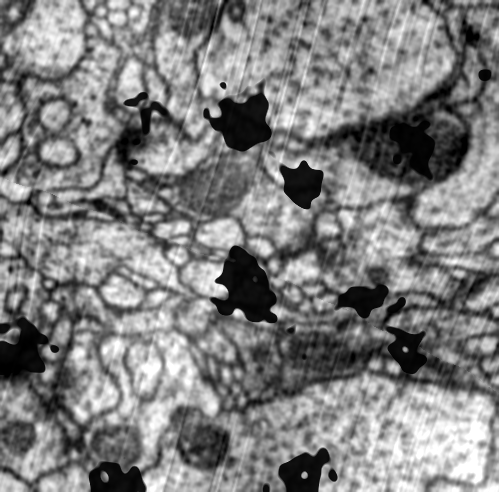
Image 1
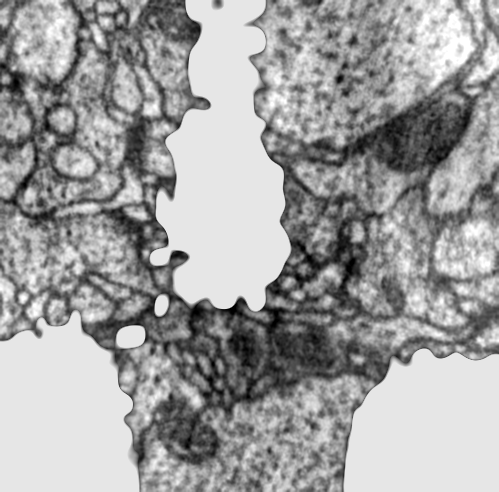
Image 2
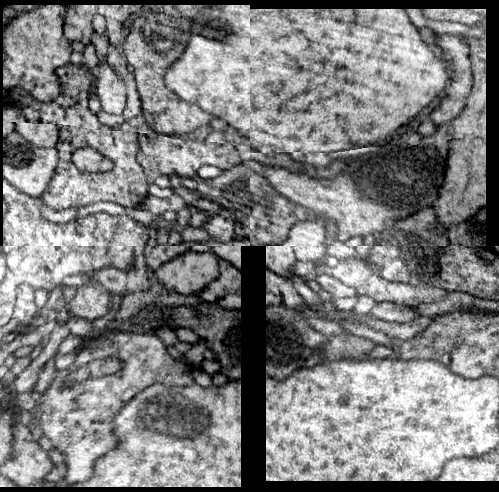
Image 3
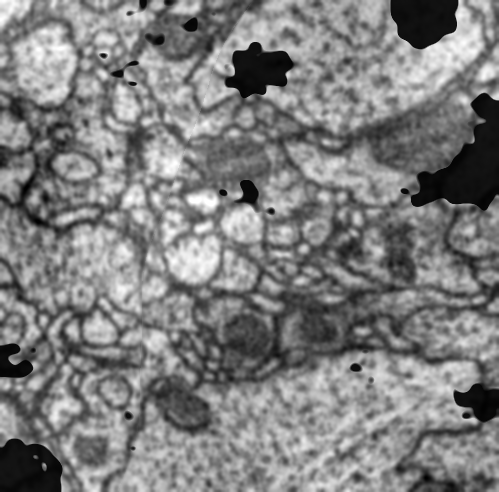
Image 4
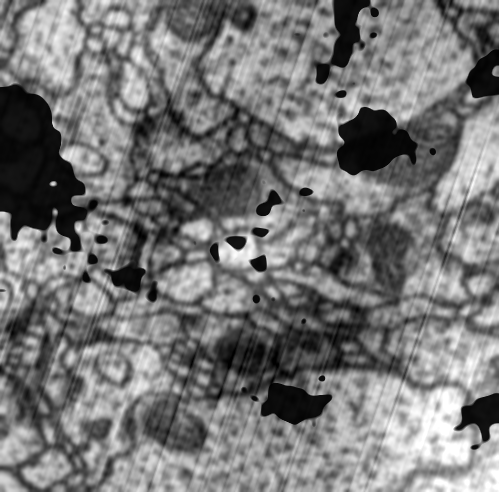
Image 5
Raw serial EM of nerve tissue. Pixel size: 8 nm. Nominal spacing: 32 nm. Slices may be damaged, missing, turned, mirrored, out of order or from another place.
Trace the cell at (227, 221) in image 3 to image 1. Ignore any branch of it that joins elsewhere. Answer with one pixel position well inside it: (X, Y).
(165, 230)

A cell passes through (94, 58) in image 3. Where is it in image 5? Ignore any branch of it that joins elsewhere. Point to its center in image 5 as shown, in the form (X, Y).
(111, 37)

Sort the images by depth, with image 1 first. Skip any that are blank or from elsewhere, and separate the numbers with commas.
1, 2, 4, 5, 3

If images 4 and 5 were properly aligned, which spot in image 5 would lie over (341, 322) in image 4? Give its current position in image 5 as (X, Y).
(334, 339)

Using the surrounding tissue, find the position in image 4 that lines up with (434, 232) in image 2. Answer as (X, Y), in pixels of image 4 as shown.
(446, 224)

